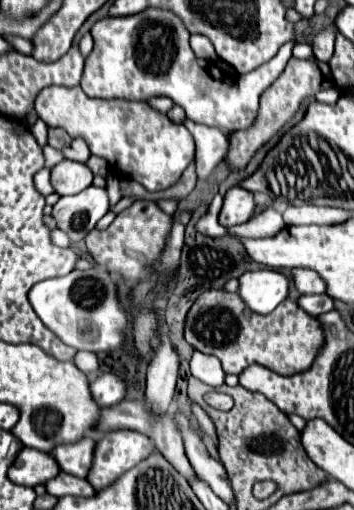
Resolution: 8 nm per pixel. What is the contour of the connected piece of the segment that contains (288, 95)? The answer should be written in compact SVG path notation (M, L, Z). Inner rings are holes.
M291 58L287 68L283 70L283 74L277 78L277 84L273 84L273 88L267 88L261 94L261 108L259 108L257 124L253 124L253 128L239 130L239 132L233 132L229 136L231 148L229 148L229 154L225 158L227 166L231 170L245 170L245 166L251 162L251 158L257 154L257 150L261 146L265 146L289 120L295 118L295 114L301 108L301 102L305 98L315 96L323 86L325 88L333 86L333 76L331 76L331 70L329 70L329 66L325 62L319 62L317 58L311 58L311 60Z

